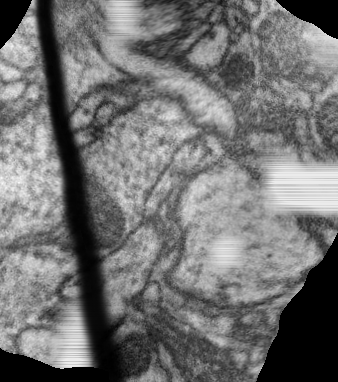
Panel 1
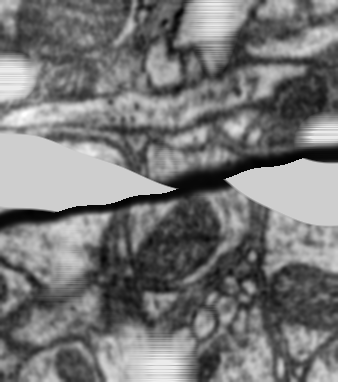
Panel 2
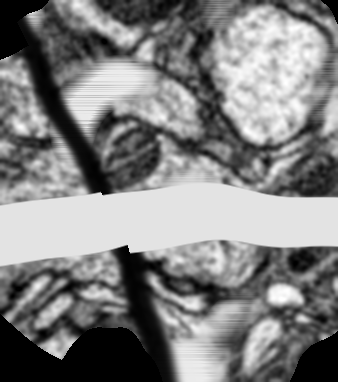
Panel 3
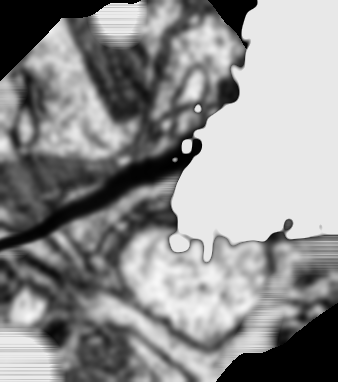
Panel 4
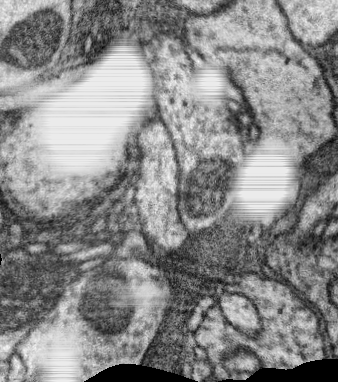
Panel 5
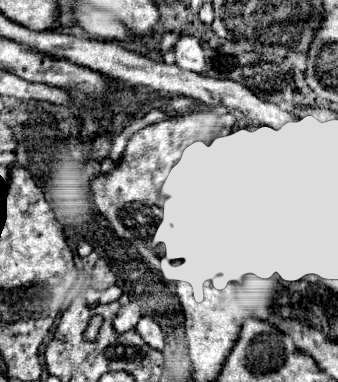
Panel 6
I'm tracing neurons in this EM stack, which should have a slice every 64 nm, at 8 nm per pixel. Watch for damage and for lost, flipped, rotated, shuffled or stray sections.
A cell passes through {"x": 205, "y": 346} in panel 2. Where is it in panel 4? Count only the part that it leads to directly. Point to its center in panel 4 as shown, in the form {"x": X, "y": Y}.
{"x": 215, "y": 47}

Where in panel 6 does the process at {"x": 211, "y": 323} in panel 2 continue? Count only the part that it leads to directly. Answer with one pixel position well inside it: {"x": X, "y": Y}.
{"x": 127, "y": 318}

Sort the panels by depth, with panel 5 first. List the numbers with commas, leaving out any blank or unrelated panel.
5, 3, 1, 6, 4, 2

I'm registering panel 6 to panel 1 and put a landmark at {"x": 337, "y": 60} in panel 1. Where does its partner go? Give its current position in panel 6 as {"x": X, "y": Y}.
{"x": 306, "y": 0}

